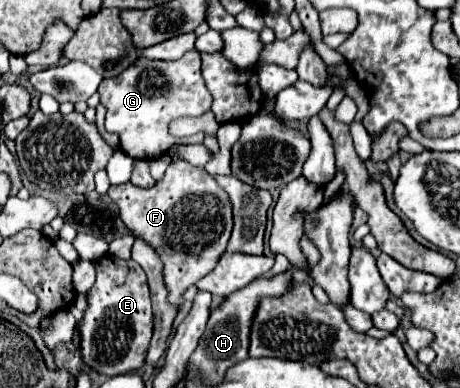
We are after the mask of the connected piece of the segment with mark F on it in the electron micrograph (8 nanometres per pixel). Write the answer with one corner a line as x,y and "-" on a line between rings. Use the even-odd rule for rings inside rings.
173,160
165,176
159,182
155,182
155,186
145,190
133,186
131,182
125,182
123,186
111,186
109,196
119,206
121,220
133,232
133,236
145,240
149,246
157,250
163,262
163,282
169,292
167,300
179,310
183,306
185,290
193,286
197,280
201,280
205,274
209,274
227,248
233,230
233,204
229,200
229,194
217,186
217,182
205,172
205,168
197,168
181,160

